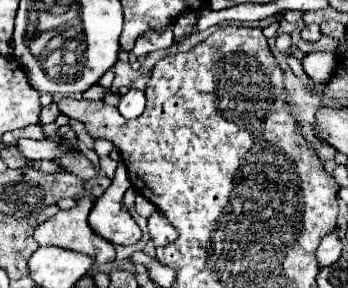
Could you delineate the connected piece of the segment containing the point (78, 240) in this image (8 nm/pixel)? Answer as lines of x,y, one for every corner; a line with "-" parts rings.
92,195
80,197
76,207
72,207
68,211
60,211
52,219
48,219
46,223
38,225
36,231
34,231
34,239
38,241
38,245
58,245
62,249
72,249
72,251
90,255
90,257
94,257
94,267
100,267
100,265
106,265
106,263
114,261
114,255
116,255
114,245
108,243
106,239
102,239
100,235
96,235
88,225
88,213
90,213
92,205
94,205

